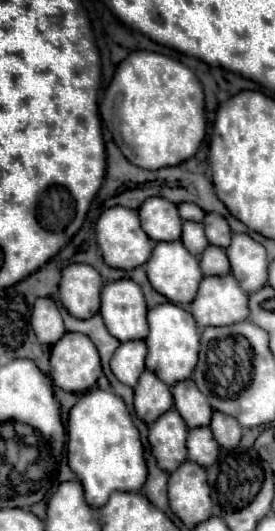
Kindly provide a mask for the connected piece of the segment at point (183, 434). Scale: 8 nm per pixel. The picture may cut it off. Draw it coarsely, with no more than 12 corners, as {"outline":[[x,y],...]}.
{"outline":[[175,408],[149,426],[147,440],[161,470],[187,460],[187,426]]}

